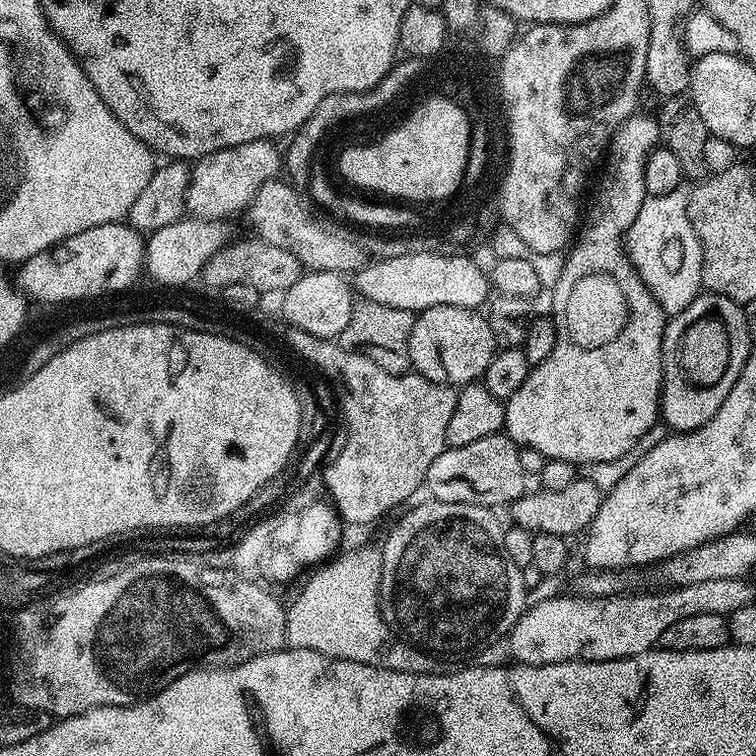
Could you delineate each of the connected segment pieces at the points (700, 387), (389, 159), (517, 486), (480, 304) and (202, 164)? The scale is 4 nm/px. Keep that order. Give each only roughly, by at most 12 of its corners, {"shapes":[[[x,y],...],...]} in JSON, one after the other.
{"shapes":[[[705,291],[664,325],[660,416],[706,426],[754,342]],[[432,94],[393,132],[340,156],[396,202],[460,191],[472,123]],[[507,434],[445,447],[433,500],[511,506],[526,491]],[[433,250],[372,258],[355,273],[370,302],[422,313],[483,309],[489,274]],[[272,140],[199,157],[185,209],[228,220],[282,172]]]}

